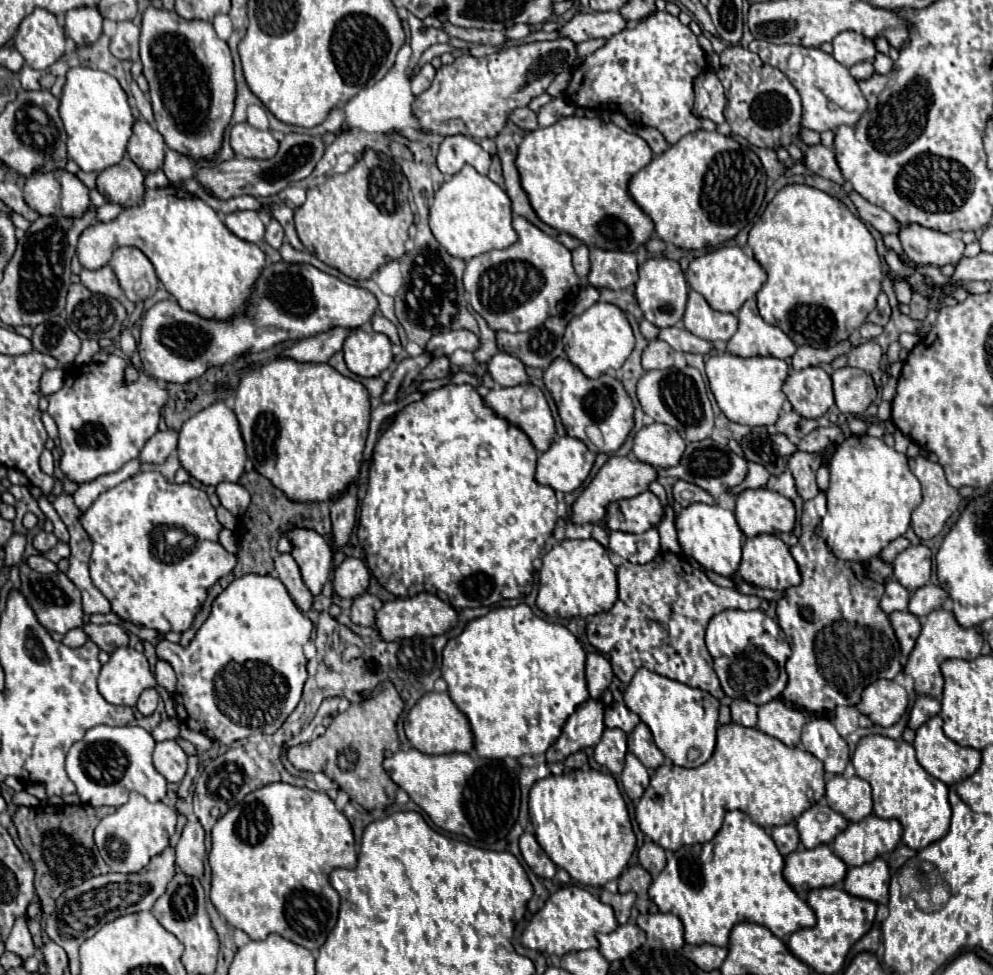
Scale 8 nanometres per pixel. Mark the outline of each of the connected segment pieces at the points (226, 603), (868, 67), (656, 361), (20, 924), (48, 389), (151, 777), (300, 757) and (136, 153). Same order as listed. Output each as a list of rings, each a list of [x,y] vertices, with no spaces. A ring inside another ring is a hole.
[[[248,573],[234,579],[214,599],[208,619],[186,647],[170,641],[160,641],[156,645],[158,657],[166,659],[178,675],[174,691],[178,721],[204,733],[208,739],[218,741],[220,745],[232,745],[234,741],[250,737],[256,731],[268,735],[276,733],[300,701],[302,685],[308,677],[302,649],[312,635],[312,627],[312,621],[296,607],[278,577]]]
[[[862,61],[862,63],[856,63],[854,67],[850,67],[850,73],[854,79],[868,79],[874,73],[874,67],[870,61]]]
[[[660,339],[650,341],[646,345],[646,349],[642,351],[642,367],[646,371],[666,369],[666,367],[672,367],[672,365],[674,365],[674,349]]]
[[[24,917],[16,919],[16,923],[14,923],[14,927],[6,939],[6,951],[18,953],[22,959],[36,955],[36,949],[34,949],[34,943],[32,943],[32,937],[30,937],[30,931],[26,927]]]
[[[48,369],[44,371],[42,379],[40,379],[40,395],[48,397],[52,393],[56,393],[60,387],[64,385],[64,369]]]
[[[96,725],[88,729],[86,735],[76,741],[66,755],[66,771],[74,781],[82,803],[120,807],[126,803],[130,791],[144,795],[148,801],[162,801],[166,795],[166,779],[152,765],[154,745],[156,741],[152,739],[152,735],[138,725]],[[92,765],[100,771],[98,779],[88,773]]]
[[[384,681],[382,685],[378,685],[378,689],[368,699],[364,699],[358,705],[350,705],[344,713],[336,715],[324,735],[320,735],[314,741],[290,747],[288,749],[288,761],[296,769],[300,769],[300,771],[312,771],[312,773],[324,771],[332,781],[338,783],[340,789],[344,789],[348,793],[348,797],[354,803],[358,803],[366,811],[370,811],[370,809],[384,809],[388,805],[388,801],[394,803],[394,793],[396,793],[398,785],[382,769],[382,759],[386,755],[392,755],[394,751],[400,749],[398,735],[396,735],[396,719],[400,717],[402,709],[404,709],[404,703],[402,703],[398,691],[394,689],[394,685],[390,681]]]
[[[134,119],[132,137],[128,141],[126,153],[142,171],[158,171],[164,163],[164,137],[152,129],[144,119]]]

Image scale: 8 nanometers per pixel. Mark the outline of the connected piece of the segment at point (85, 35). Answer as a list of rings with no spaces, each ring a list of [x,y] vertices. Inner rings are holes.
[[[78,7],[66,13],[64,21],[66,35],[74,39],[76,45],[90,45],[102,33],[102,15],[98,7]]]

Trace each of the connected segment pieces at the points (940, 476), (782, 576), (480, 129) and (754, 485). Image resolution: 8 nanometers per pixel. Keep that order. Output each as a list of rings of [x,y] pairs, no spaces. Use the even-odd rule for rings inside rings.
[[[916,455],[908,459],[908,465],[922,485],[922,503],[912,511],[912,529],[920,539],[932,539],[958,509],[960,495],[948,485],[944,469],[938,463]]]
[[[756,535],[744,541],[738,575],[760,589],[774,591],[784,591],[800,583],[794,557],[776,535]]]
[[[568,37],[554,41],[536,41],[504,47],[488,57],[472,57],[464,53],[452,65],[442,65],[428,91],[416,97],[414,113],[426,133],[470,135],[474,139],[496,137],[516,107],[526,107],[534,97],[542,95],[548,85],[576,59],[576,43]]]
[[[748,461],[748,475],[746,475],[746,479],[736,489],[732,489],[732,491],[740,493],[742,489],[758,489],[758,487],[766,485],[768,479],[770,479],[770,473],[762,465]]]

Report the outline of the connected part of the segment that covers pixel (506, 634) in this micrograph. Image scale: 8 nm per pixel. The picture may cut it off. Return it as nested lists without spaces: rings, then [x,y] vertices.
[[[526,603],[498,607],[486,617],[470,621],[462,635],[446,643],[442,657],[442,677],[448,683],[448,693],[466,715],[474,735],[472,751],[486,759],[542,755],[562,733],[564,721],[590,697],[584,677],[586,653],[578,639],[568,627],[536,617]]]

